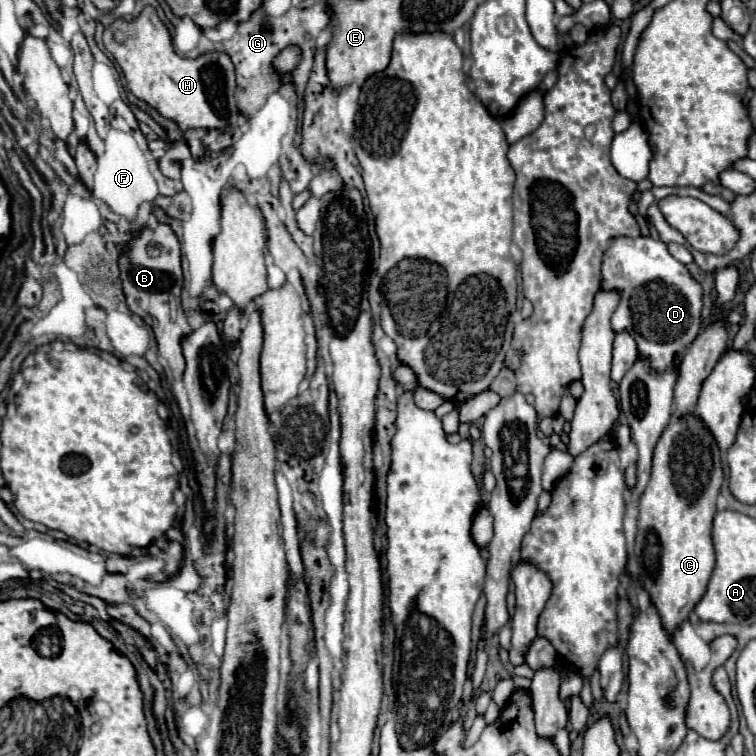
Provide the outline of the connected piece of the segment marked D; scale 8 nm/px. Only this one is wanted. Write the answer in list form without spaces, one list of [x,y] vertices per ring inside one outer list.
[[[614,238],[610,248],[604,252],[602,258],[602,290],[616,290],[620,294],[620,304],[612,314],[612,330],[618,332],[628,332],[638,346],[638,358],[646,360],[650,370],[654,372],[664,372],[668,366],[674,364],[676,354],[684,352],[694,338],[702,330],[702,284],[696,282],[688,268],[678,262],[676,258],[670,256],[666,244],[662,240],[652,240],[652,238]]]

